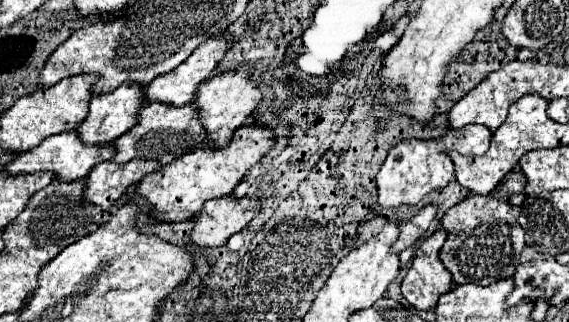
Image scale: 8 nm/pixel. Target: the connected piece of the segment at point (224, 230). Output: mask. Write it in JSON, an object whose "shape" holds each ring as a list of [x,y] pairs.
{"shape":[[[220,197],[206,201],[194,221],[190,239],[200,247],[222,247],[226,241],[242,231],[260,211],[260,201],[250,197]]]}

